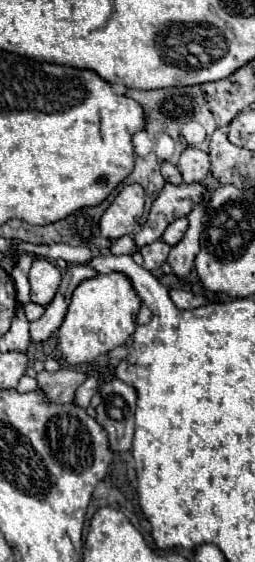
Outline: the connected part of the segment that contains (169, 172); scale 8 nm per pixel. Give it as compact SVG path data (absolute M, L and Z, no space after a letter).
M163 162L163 164L161 164L161 174L163 174L163 178L165 178L167 182L171 182L171 184L181 184L181 182L183 182L177 166L171 164L171 162Z

